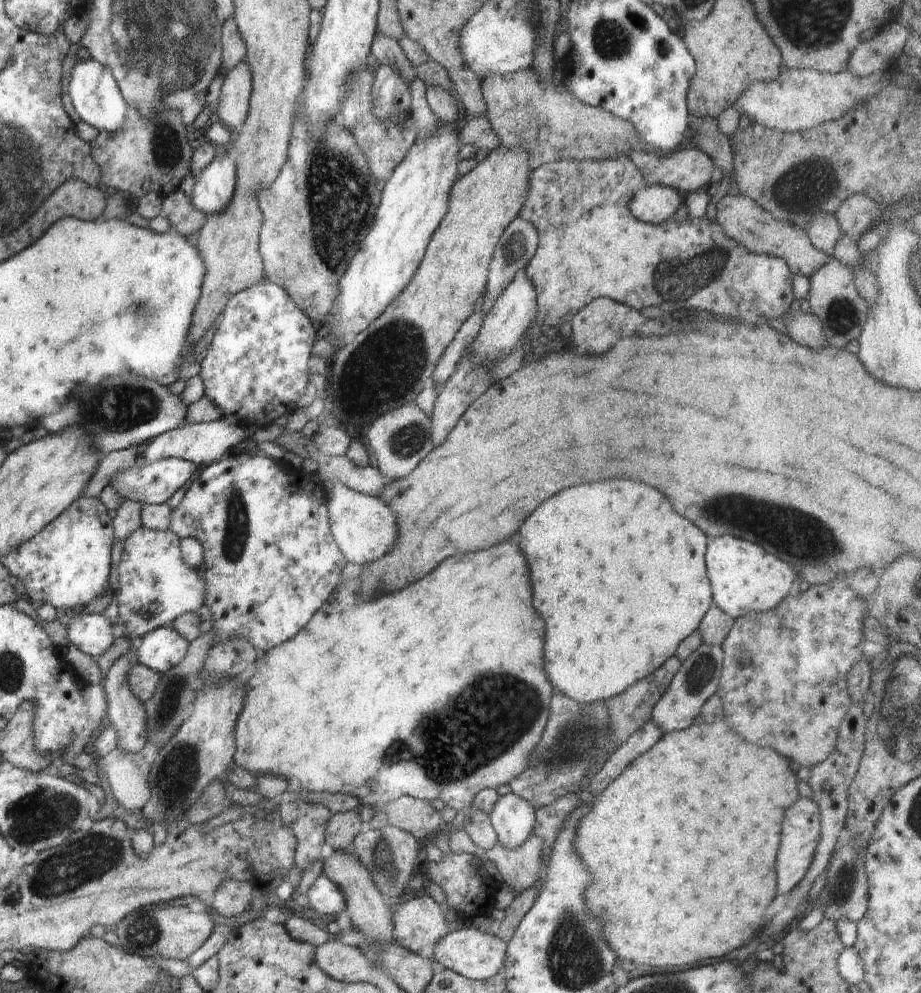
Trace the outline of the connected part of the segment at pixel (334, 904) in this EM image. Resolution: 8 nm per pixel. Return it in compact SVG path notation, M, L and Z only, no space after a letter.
M323 872L314 879L307 896L311 908L319 915L338 915L346 908L344 892Z

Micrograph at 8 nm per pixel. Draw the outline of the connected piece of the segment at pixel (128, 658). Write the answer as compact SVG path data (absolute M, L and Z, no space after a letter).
M138 640L130 644L130 648L112 664L104 680L108 718L111 725L118 730L119 748L128 754L140 752L147 743L144 703L133 691L128 679L128 670L136 662L136 650L138 650Z

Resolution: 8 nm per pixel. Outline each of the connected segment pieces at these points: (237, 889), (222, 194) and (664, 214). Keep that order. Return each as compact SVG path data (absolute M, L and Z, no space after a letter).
M228 878L222 880L213 892L210 910L218 912L220 916L232 918L244 914L252 906L255 888L246 881Z
M227 154L215 156L214 160L195 178L191 200L206 216L224 212L234 196L237 174L234 162Z
M654 184L643 186L640 192L636 192L628 208L636 219L659 225L674 219L674 214L684 204L685 200L681 200L678 190Z

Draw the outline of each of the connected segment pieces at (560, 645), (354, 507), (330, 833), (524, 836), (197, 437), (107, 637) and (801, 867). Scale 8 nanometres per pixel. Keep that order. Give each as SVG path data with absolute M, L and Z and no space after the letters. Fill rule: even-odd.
M606 480L606 482L596 482L596 484L582 484L570 490L564 490L556 494L554 498L546 500L532 516L522 524L520 528L520 548L524 556L528 558L530 572L532 572L532 586L534 586L534 604L536 610L540 612L544 624L546 624L546 640L544 640L544 670L550 680L550 684L566 694L568 698L576 700L582 704L590 704L598 701L607 702L617 694L622 694L630 688L637 680L643 679L657 668L660 668L668 658L672 658L677 653L680 642L690 636L699 626L708 608L713 603L710 579L707 575L705 556L706 536L686 518L676 514L668 500L654 490L652 486L646 484L636 484L630 480ZM604 518L608 518L608 542L604 540Z
M335 482L327 494L327 512L332 538L347 562L369 565L384 556L396 542L398 530L390 508L380 497L365 495Z
M358 810L337 812L329 818L325 842L330 844L334 851L344 851L365 828L366 825L360 821Z
M512 793L500 796L489 817L498 835L497 841L504 848L516 850L533 835L535 810L520 796Z
M218 419L209 423L184 424L182 427L163 432L160 436L148 441L148 447L143 453L146 462L158 462L165 458L179 458L192 461L198 466L212 464L212 460L222 459L230 453L233 446L249 436L244 427L233 427L228 422Z
M68 613L70 622L66 625L66 636L70 645L74 644L80 650L90 656L101 656L107 652L114 643L113 625L103 613L96 614L72 614Z
M800 797L800 800L796 800L796 804L792 804L792 808L788 808L784 812L780 848L778 848L778 856L776 856L777 896L792 890L806 876L806 872L814 860L814 852L820 842L821 832L820 808L812 799Z

